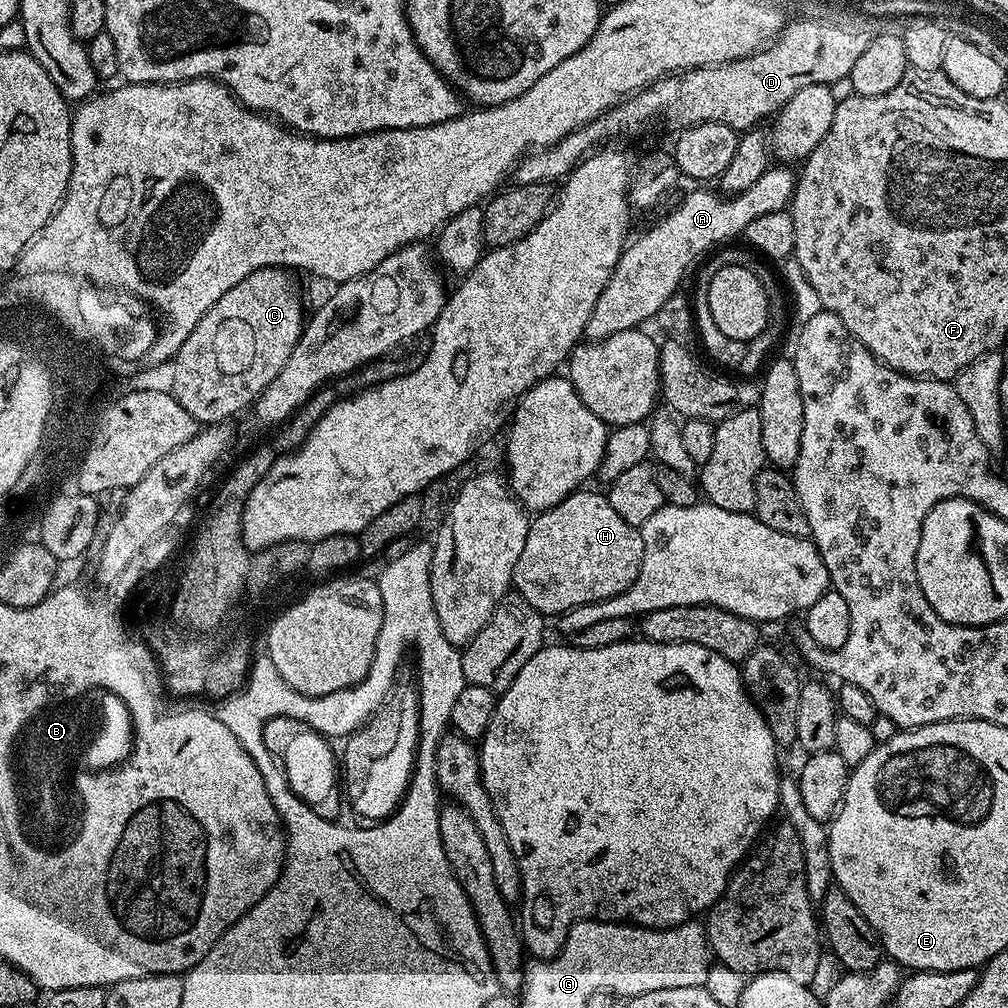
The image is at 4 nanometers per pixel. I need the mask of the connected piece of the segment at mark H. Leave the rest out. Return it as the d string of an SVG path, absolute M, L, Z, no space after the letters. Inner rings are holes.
M588 490L572 492L562 502L539 513L529 523L526 546L522 546L518 566L514 566L512 588L522 598L526 598L526 602L530 602L534 610L548 618L556 618L569 612L571 608L602 602L622 594L634 583L642 570L644 543L639 527L618 515L603 491L584 491Z

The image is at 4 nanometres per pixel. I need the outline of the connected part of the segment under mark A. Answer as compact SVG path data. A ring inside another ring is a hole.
M770 166L766 174L762 174L762 178L754 182L754 186L750 186L750 190L742 190L727 198L716 190L690 193L669 216L625 247L606 290L602 290L594 306L594 314L590 314L590 322L586 322L584 336L595 342L605 340L615 332L640 328L647 320L649 323L662 302L666 302L670 294L678 291L684 271L703 252L708 252L715 244L724 244L735 236L743 237L746 226L750 226L754 218L762 218L762 214L783 212L791 205L797 178L797 173L792 171L788 166Z

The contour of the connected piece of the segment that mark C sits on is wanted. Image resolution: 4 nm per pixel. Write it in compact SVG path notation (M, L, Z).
M259 268L252 272L238 286L230 286L214 306L194 326L190 338L182 342L170 361L172 367L172 385L170 391L182 410L196 419L197 425L222 424L231 421L244 407L259 398L266 386L274 382L276 375L286 366L286 358L300 341L306 323L306 312L300 305L300 296L296 293L296 284L283 268Z

